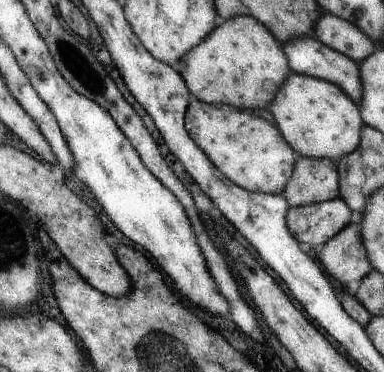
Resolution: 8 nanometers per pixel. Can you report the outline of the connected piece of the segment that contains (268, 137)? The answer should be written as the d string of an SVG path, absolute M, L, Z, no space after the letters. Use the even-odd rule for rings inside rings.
M193 101L188 106L184 126L193 142L223 174L237 186L248 191L281 195L295 172L295 164L301 157L281 136L271 116L263 116L265 110L240 109L234 106L215 106Z

